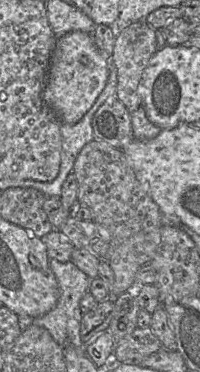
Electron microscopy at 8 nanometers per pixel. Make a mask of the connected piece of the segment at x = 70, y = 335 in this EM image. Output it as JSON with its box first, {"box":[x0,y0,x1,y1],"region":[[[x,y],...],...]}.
{"box":[18,259,91,349],"region":[[[51,259],[50,265],[59,285],[57,305],[53,310],[38,318],[18,315],[20,328],[24,331],[31,325],[41,326],[47,329],[53,339],[61,346],[73,345],[85,349],[85,345],[81,339],[83,313],[81,312],[80,302],[83,296],[87,292],[90,292],[91,279],[71,261],[61,263],[58,260]]]}

